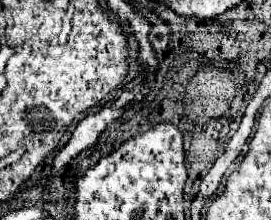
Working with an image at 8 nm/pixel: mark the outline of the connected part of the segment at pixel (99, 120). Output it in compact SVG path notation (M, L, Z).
M108 104L102 108L102 112L92 114L92 116L86 116L84 120L80 120L78 126L76 126L76 130L72 132L68 144L56 154L54 170L66 166L66 164L68 164L74 156L78 156L82 150L94 146L94 144L98 142L100 132L104 132L110 122L122 118L124 110L124 108L111 108L111 104Z

